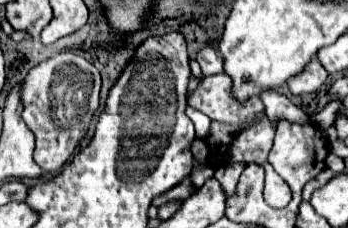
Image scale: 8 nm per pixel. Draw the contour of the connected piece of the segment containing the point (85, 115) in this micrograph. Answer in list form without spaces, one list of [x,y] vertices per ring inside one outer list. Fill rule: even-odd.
[[[59,53],[33,67],[25,77],[21,93],[25,105],[23,119],[35,135],[34,160],[45,173],[57,173],[73,157],[91,115],[99,107],[99,89],[99,71],[75,53]]]

